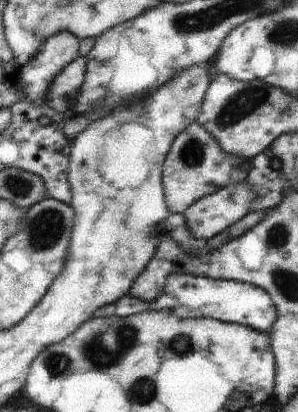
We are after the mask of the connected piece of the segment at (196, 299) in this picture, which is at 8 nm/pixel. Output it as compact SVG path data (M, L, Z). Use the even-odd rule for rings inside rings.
M173 273L167 278L163 292L151 302L126 294L116 302L115 315L121 318L145 311L168 311L179 318L213 318L240 324L270 334L277 320L277 308L263 288L234 280L197 277L189 273Z

